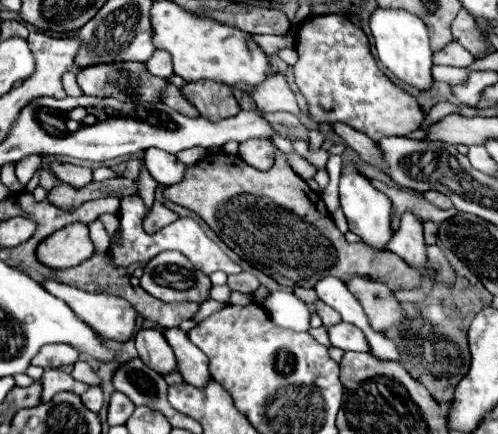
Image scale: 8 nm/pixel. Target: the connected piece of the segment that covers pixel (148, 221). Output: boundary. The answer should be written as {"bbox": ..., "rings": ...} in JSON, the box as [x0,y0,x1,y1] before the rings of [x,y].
{"bbox":[144,201,178,233],"rings":[[[154,201],[150,213],[144,219],[144,231],[146,233],[156,233],[158,229],[174,223],[176,219],[178,219],[178,215],[174,211],[170,211],[168,207],[164,207],[160,201]]]}

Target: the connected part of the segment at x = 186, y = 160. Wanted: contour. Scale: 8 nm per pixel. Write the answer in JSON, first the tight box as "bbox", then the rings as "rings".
{"bbox":[176,147,206,165],"rings":[[[192,147],[192,149],[186,149],[186,151],[176,153],[176,157],[178,157],[184,165],[196,165],[200,159],[206,157],[206,151],[204,151],[202,147]]]}

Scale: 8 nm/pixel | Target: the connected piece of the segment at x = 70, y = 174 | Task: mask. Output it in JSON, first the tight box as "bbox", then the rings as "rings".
{"bbox":[50,161,92,187],"rings":[[[50,161],[50,169],[62,183],[68,183],[72,187],[84,187],[92,181],[90,167],[80,167],[80,165],[62,163],[62,161]]]}

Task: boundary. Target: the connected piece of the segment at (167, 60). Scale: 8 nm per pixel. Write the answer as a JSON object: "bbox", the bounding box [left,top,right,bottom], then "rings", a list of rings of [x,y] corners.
{"bbox":[148,51,172,77],"rings":[[[156,51],[148,61],[148,71],[152,71],[152,75],[158,75],[158,77],[172,77],[172,57],[166,53],[166,51]]]}

